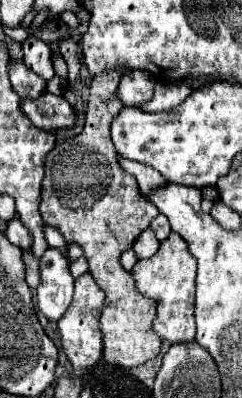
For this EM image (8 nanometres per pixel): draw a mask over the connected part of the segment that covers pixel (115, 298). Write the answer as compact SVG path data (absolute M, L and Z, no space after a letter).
M106 72L92 80L84 130L48 152L40 214L46 226L60 230L68 246L78 244L84 250L90 274L102 292L106 292L100 316L104 360L122 368L134 368L156 358L162 342L152 332L156 306L150 298L138 294L132 274L120 264L120 256L132 248L132 242L148 228L156 214L152 214L152 204L142 198L136 180L120 168L116 148L110 140L110 122L122 108L122 102L114 98L120 76L122 72Z

